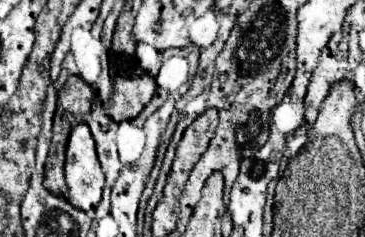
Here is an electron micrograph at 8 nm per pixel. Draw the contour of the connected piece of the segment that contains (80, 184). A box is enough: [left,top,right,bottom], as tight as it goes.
[64,124,104,210]

